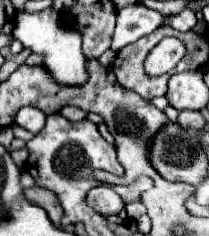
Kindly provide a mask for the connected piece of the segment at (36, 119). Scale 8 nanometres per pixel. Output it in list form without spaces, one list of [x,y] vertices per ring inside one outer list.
[[[22,107],[16,115],[16,123],[24,129],[28,129],[30,133],[38,133],[42,129],[42,125],[46,123],[46,115],[34,107]]]

